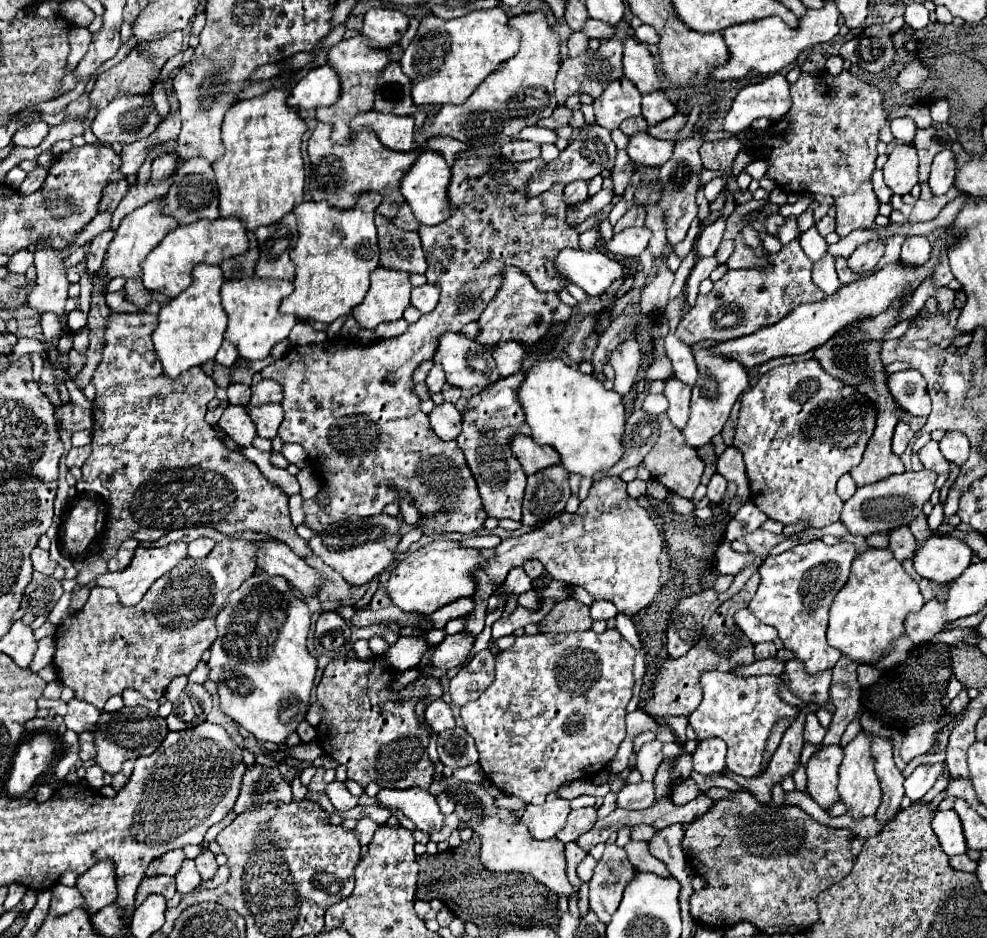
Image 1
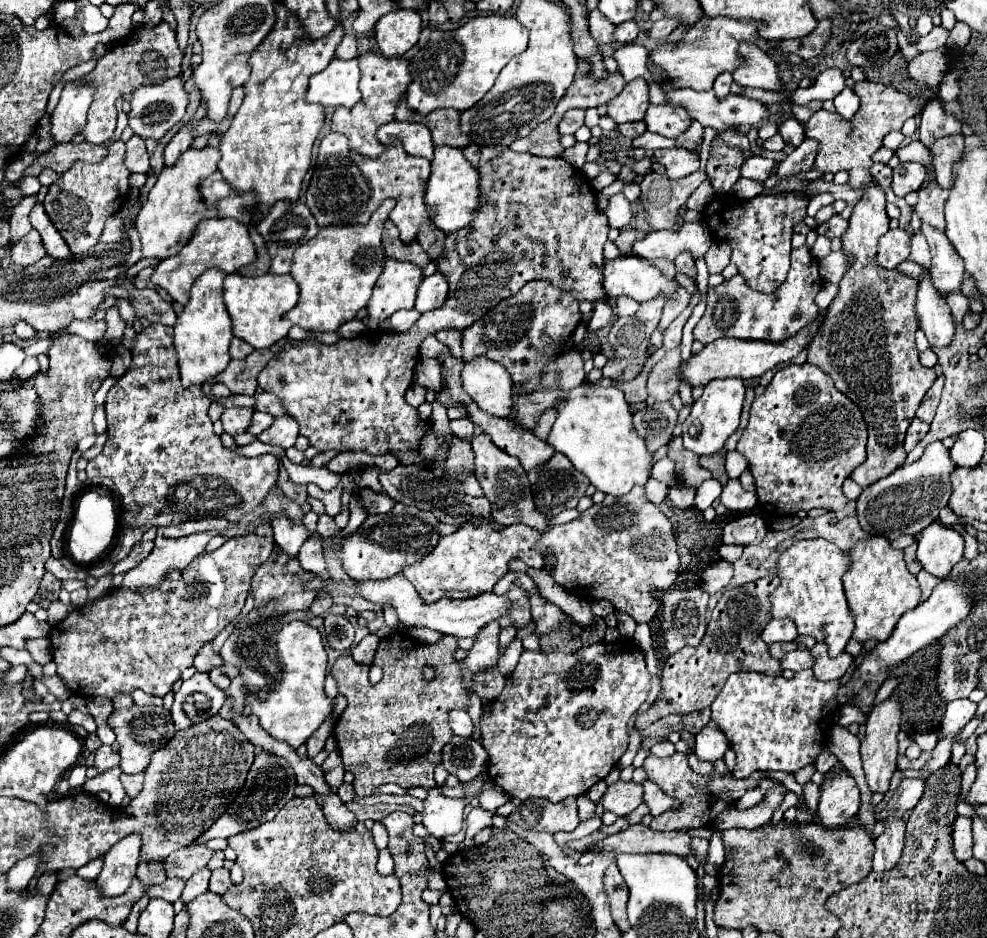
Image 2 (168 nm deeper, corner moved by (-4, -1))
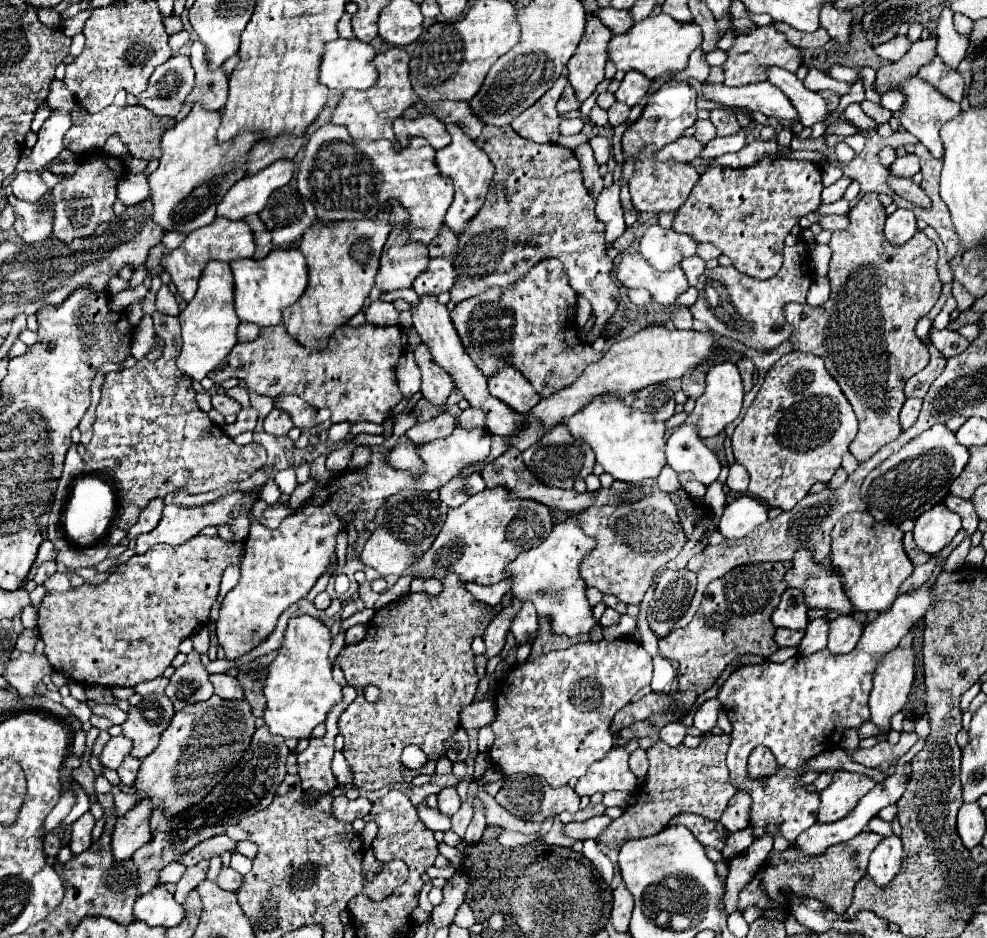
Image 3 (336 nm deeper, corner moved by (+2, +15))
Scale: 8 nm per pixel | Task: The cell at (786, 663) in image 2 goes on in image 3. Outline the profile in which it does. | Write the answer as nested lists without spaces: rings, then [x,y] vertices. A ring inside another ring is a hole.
[[[815,618],[807,624],[805,628],[805,636],[803,640],[799,642],[797,646],[797,652],[801,656],[807,656],[807,654],[813,654],[813,652],[819,652],[827,646],[827,620],[825,618]]]

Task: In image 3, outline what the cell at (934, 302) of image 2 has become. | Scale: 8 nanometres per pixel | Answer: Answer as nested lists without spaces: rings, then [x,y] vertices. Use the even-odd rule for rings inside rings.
[[[931,328],[929,340],[931,340],[931,344],[933,344],[945,358],[961,354],[970,344],[967,338],[963,338],[959,332],[953,332],[953,330],[949,330],[949,328],[945,328],[945,330],[935,330],[935,328]]]

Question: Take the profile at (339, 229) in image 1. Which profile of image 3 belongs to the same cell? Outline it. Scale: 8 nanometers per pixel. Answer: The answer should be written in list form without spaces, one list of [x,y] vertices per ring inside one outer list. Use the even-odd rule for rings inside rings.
[[[385,208],[373,218],[313,224],[307,228],[299,240],[299,250],[307,260],[309,282],[301,300],[283,308],[283,324],[287,332],[307,348],[323,348],[333,330],[363,308],[363,302],[373,288],[373,278],[379,270],[381,248],[389,232],[389,212]]]

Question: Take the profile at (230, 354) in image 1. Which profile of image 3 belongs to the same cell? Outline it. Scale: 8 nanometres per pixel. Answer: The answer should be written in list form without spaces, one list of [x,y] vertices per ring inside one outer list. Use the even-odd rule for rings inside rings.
[[[241,322],[237,328],[237,342],[251,342],[255,340],[259,334],[259,326],[249,324],[249,322]]]

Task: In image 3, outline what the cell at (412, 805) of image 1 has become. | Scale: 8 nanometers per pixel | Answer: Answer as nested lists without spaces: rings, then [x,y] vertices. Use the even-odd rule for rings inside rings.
[[[447,786],[437,794],[437,810],[445,816],[453,816],[461,806],[461,800],[457,796],[455,786]]]

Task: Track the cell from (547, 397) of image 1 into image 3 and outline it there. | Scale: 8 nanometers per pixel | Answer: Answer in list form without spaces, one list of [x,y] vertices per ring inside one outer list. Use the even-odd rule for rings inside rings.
[[[599,396],[585,404],[575,416],[561,420],[569,428],[571,436],[587,442],[595,452],[595,460],[613,478],[623,482],[641,482],[645,478],[657,478],[665,466],[665,424],[653,420],[651,414],[633,410],[615,396]]]

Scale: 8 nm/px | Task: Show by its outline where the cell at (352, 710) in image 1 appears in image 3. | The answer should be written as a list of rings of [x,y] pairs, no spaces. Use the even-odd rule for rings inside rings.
[[[451,574],[443,580],[443,592],[439,596],[417,592],[397,598],[395,602],[375,612],[363,642],[351,646],[345,644],[343,650],[339,652],[337,662],[345,674],[345,680],[349,686],[357,690],[357,698],[339,716],[339,732],[345,736],[343,756],[347,758],[353,770],[353,786],[357,786],[359,790],[379,790],[387,784],[397,782],[409,784],[419,774],[433,776],[435,762],[445,752],[443,742],[459,726],[461,706],[473,702],[479,678],[475,674],[475,662],[473,662],[475,654],[471,650],[471,640],[475,636],[483,636],[495,612],[491,612],[487,604],[471,596],[463,586],[465,582],[461,582],[455,574]],[[367,686],[379,688],[379,698],[375,702],[365,700],[363,690]],[[409,744],[417,744],[427,756],[427,764],[421,766],[419,770],[409,770],[401,762],[401,752]]]

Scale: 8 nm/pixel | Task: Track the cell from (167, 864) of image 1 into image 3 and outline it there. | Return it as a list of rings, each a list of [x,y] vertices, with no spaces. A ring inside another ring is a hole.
[[[221,834],[221,836],[213,836],[211,840],[205,840],[203,844],[197,844],[195,848],[191,848],[191,852],[185,852],[183,856],[181,856],[181,864],[183,866],[193,866],[193,864],[197,864],[197,862],[201,862],[201,860],[209,860],[209,858],[213,858],[213,856],[219,856],[221,852],[225,852],[225,850],[235,850],[235,840],[231,840],[231,838],[227,838],[225,834]]]

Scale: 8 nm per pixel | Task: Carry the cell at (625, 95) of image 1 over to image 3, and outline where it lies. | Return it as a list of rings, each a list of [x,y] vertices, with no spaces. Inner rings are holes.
[[[631,70],[631,72],[627,72],[625,78],[621,80],[621,84],[619,84],[617,92],[615,92],[615,98],[617,98],[617,102],[623,102],[623,104],[627,104],[627,106],[635,106],[635,104],[639,104],[639,100],[643,98],[643,94],[645,94],[645,90],[649,88],[649,84],[651,84],[651,82],[649,82],[643,74]]]

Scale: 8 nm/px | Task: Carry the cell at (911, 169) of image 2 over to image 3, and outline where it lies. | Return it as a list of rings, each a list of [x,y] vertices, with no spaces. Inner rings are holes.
[[[905,154],[905,156],[897,158],[897,160],[891,164],[889,172],[891,172],[893,176],[911,178],[913,174],[917,174],[917,172],[919,172],[919,158],[917,158],[915,154]]]

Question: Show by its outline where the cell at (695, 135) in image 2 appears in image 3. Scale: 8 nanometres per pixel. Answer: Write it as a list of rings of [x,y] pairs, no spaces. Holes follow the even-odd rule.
[[[697,120],[695,124],[693,124],[693,128],[695,128],[695,138],[701,142],[701,144],[707,144],[711,138],[715,138],[715,128],[713,128],[713,124],[709,122],[709,120]]]

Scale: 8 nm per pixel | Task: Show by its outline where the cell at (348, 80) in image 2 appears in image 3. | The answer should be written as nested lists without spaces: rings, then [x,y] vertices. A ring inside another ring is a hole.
[[[337,38],[327,44],[319,66],[319,82],[327,88],[371,88],[377,70],[371,66],[375,50],[361,40]]]

